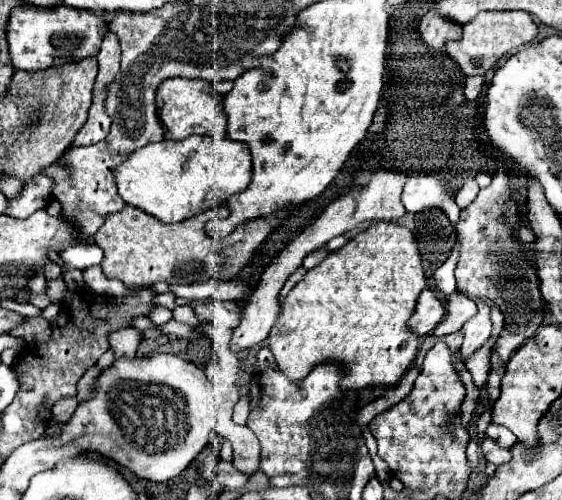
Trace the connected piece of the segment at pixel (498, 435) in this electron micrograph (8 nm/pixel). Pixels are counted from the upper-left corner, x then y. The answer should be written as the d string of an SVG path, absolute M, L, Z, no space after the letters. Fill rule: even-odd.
M489 425L487 427L487 431L485 431L485 435L489 437L489 439L493 439L499 447L505 447L505 449L509 449L517 439L513 437L513 433L507 429L507 427L501 427L501 425Z

